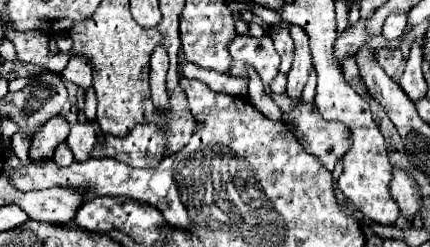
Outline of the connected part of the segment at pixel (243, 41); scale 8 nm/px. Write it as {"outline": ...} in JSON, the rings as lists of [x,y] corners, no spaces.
{"outline":[[[238,35],[238,39],[230,43],[230,55],[234,55],[234,59],[240,59],[244,63],[252,63],[266,87],[278,75],[280,55],[276,53],[272,39],[266,35],[264,37]]]}

